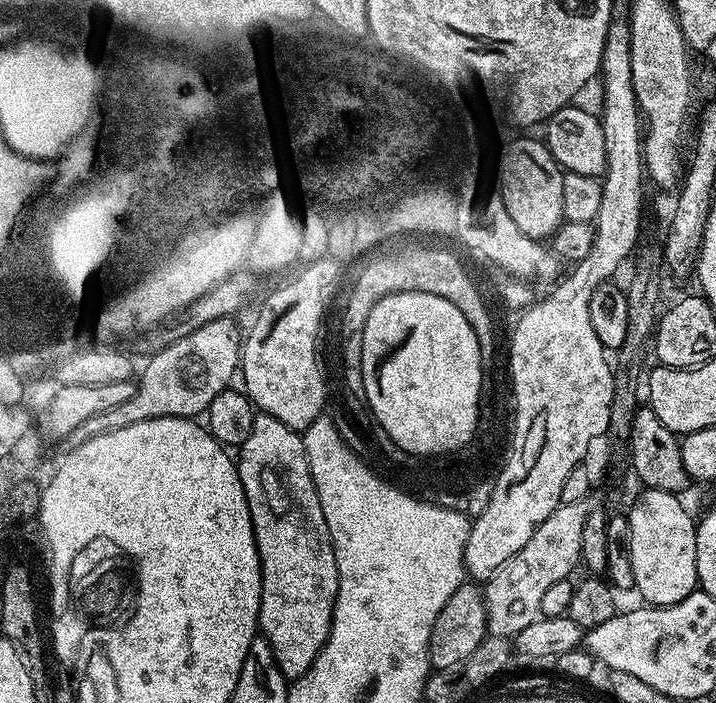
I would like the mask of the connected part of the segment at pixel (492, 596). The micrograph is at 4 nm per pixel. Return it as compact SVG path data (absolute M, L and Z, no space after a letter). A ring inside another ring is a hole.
M561 504L552 511L550 518L536 526L530 542L514 554L514 558L505 560L503 566L496 571L483 585L484 609L488 623L487 635L515 638L519 632L526 630L530 622L540 616L542 598L546 589L554 586L554 582L569 579L576 564L581 563L580 543L582 530L588 517L589 505Z

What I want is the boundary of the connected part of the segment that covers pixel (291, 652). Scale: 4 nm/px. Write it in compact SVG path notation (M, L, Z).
M257 414L250 438L246 438L246 442L238 449L238 471L250 510L256 549L260 555L262 590L257 625L263 639L271 646L285 679L297 680L316 661L317 654L328 640L340 581L330 530L326 526L326 514L322 514L322 502L312 481L301 433L287 428L278 422L278 418Z

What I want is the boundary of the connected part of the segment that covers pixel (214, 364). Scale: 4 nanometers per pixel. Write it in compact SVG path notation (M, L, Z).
M223 316L214 322L206 322L206 326L182 338L165 343L161 352L149 358L140 380L138 376L134 398L86 418L82 426L67 436L67 443L72 446L84 444L103 432L159 416L196 418L199 412L200 415L207 413L210 402L214 402L221 390L233 383L232 375L235 372L237 375L242 360L242 332L236 329L236 322L235 319Z

